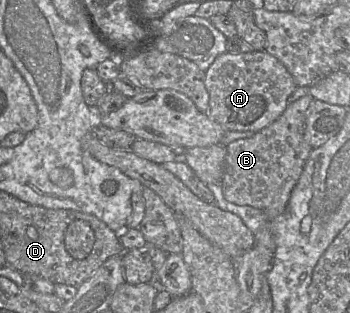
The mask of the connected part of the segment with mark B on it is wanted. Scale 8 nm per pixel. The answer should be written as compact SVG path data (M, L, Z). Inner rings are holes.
M307 94L288 104L273 123L251 137L237 139L226 146L220 185L227 201L260 209L270 221L285 211L291 192L313 150L305 139L306 112L312 100L314 98Z

